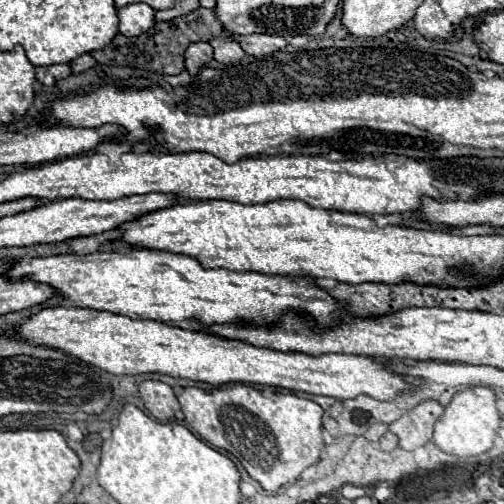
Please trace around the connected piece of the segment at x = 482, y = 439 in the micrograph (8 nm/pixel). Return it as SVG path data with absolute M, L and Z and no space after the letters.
M471 387L467 391L457 393L453 401L445 407L445 413L435 423L435 435L433 435L435 445L441 451L457 457L473 457L473 455L487 453L493 447L493 439L501 423L495 401L497 395L491 387Z

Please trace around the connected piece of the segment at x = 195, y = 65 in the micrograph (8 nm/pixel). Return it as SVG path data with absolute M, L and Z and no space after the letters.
M193 43L185 51L185 69L189 75L197 75L201 67L205 67L213 59L213 47L209 43Z

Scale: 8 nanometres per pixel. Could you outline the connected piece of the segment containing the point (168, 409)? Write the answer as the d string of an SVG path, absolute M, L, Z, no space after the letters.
M147 379L139 385L139 395L145 403L145 409L159 421L175 421L181 405L167 383Z

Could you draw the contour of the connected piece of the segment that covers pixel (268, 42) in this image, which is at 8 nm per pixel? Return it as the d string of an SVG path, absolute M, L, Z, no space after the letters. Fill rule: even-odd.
M235 35L233 37L241 49L247 53L247 55L253 55L253 57L265 57L265 55L271 55L275 51L283 51L287 41L283 37L273 37L273 35Z

